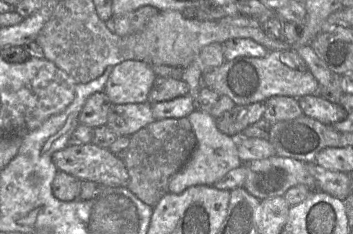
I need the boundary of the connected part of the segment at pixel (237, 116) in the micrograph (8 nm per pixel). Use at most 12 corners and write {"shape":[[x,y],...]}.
{"shape":[[264,102],[235,105],[216,118],[224,134],[238,138],[263,118]]}

